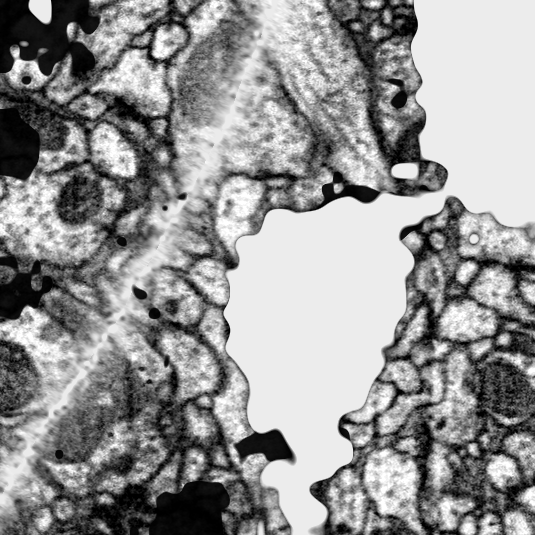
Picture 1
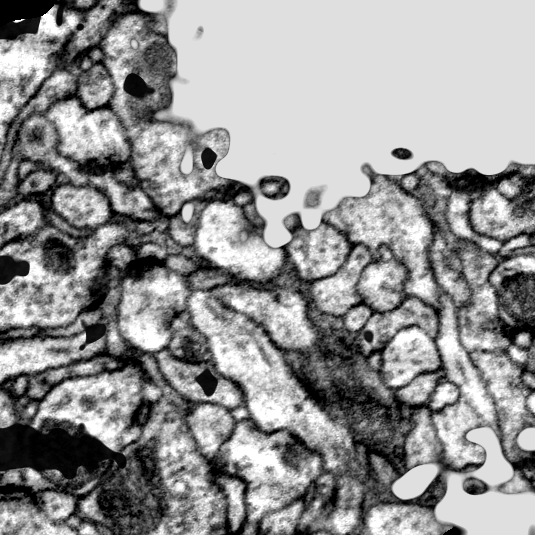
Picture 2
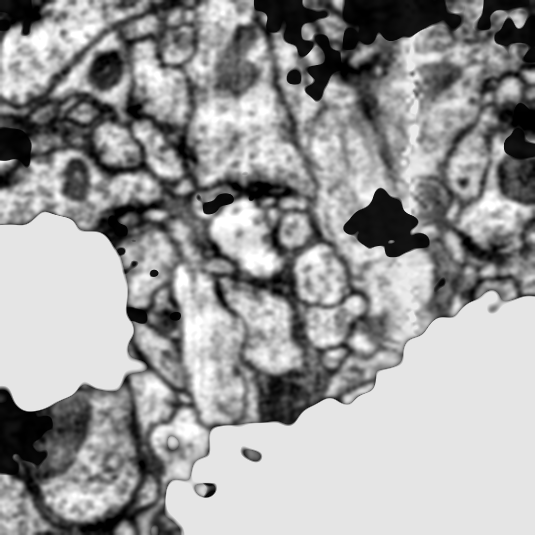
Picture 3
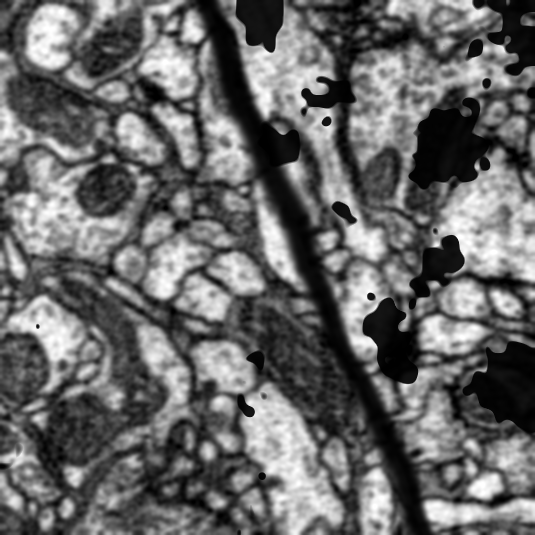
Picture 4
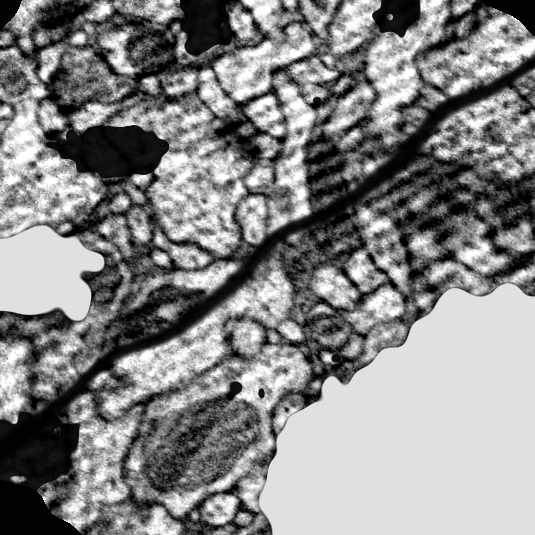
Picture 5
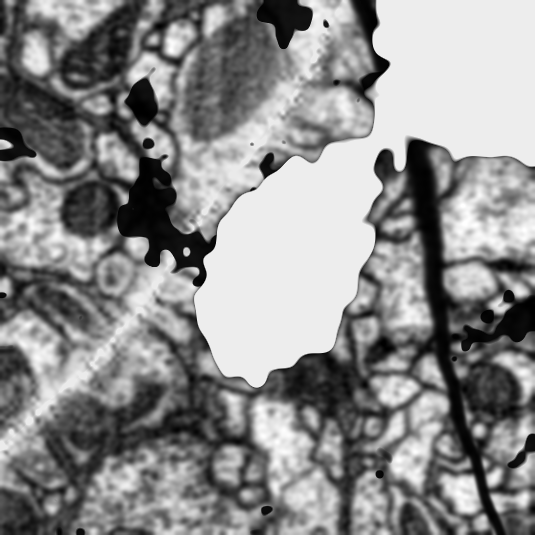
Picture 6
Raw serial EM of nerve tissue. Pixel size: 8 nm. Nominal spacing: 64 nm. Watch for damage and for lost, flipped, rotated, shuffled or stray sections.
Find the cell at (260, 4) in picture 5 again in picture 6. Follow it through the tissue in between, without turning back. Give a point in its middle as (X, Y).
(466, 494)

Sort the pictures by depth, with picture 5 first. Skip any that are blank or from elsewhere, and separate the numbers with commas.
5, 6, 4, 1, 2, 3

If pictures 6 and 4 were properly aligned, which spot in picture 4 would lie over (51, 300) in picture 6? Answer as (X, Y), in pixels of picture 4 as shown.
(66, 287)

